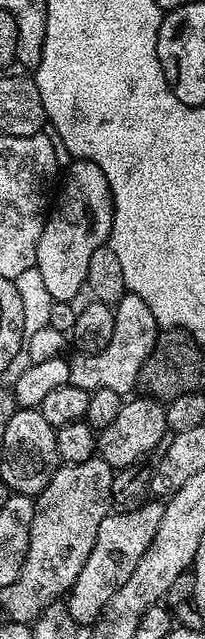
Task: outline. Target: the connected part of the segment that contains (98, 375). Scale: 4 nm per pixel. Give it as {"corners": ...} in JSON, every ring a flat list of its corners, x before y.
{"corners":[[128,291,120,301,114,305,115,322,113,323,113,339,109,339,109,347,100,353,75,355,70,358,70,384,82,389,104,389,117,391,127,395,139,384,139,372,145,359,153,351,155,340,159,338,161,327,153,319,153,311,149,311,149,303,141,299,136,293]]}

